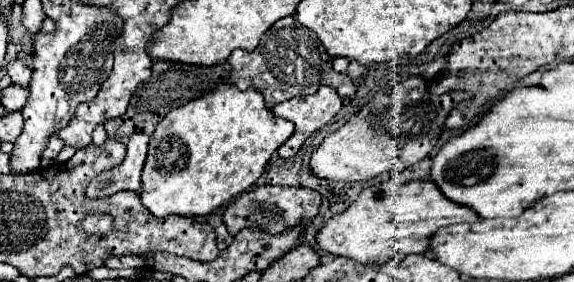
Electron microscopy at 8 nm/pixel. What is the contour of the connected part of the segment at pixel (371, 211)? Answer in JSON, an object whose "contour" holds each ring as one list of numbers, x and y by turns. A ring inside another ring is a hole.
{"contour":[[390,179,364,189,344,213,328,219,318,233,318,245,336,257,350,257,364,265,384,265,390,259,430,251,430,239,442,227,474,223,478,219,472,207,458,205,444,197,434,181,408,181,394,187]]}

